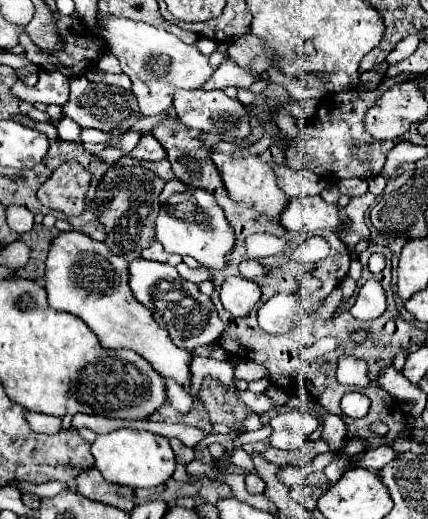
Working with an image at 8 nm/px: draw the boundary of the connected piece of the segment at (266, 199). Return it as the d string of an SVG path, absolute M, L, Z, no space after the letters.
M213 151L211 153L211 159L213 163L217 165L221 177L223 177L223 183L225 183L225 189L229 191L229 197L235 199L235 201L241 201L249 207L255 207L259 209L261 213L265 213L269 219L277 221L279 217L279 211L285 207L287 203L287 195L279 189L277 185L277 177L275 177L275 171L269 163L265 163L261 159L261 155L245 155L245 157L233 157L231 153L219 153L219 151Z

